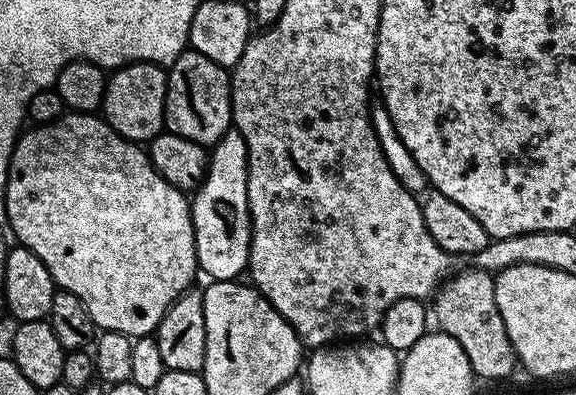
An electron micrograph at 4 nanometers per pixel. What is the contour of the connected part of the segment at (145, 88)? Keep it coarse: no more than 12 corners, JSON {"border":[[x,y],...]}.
{"border":[[128,63],[108,74],[101,115],[147,145],[164,130],[167,71]]}

